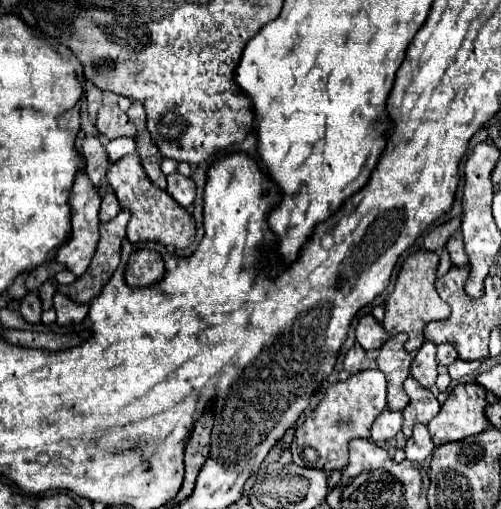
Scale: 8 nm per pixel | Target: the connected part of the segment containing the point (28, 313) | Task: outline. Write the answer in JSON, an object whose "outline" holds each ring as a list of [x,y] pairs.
{"outline":[[[28,293],[24,295],[24,299],[20,301],[20,313],[28,323],[40,323],[40,315],[42,315],[42,305],[36,293]]]}

